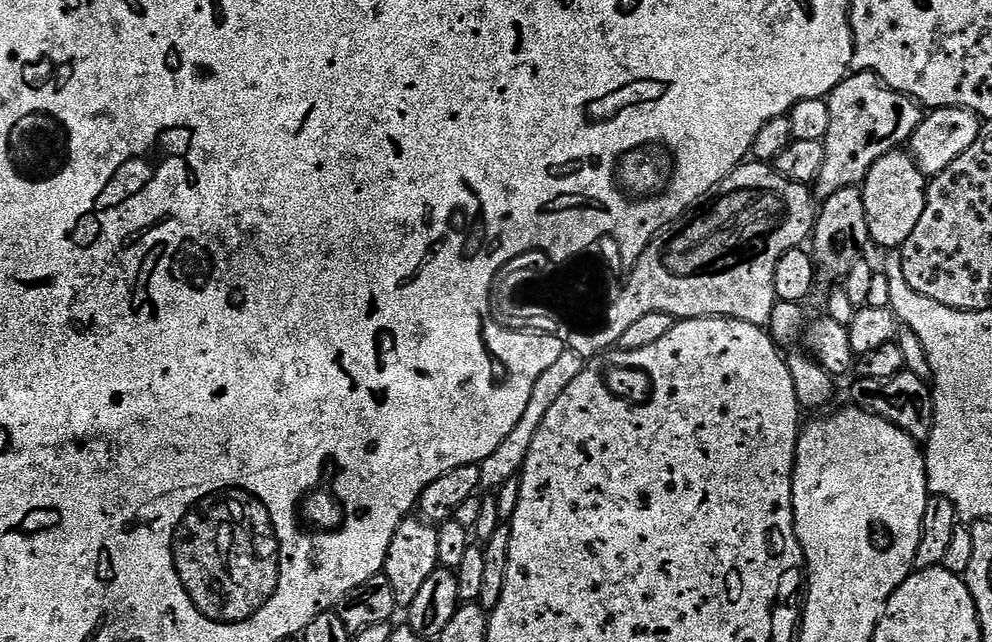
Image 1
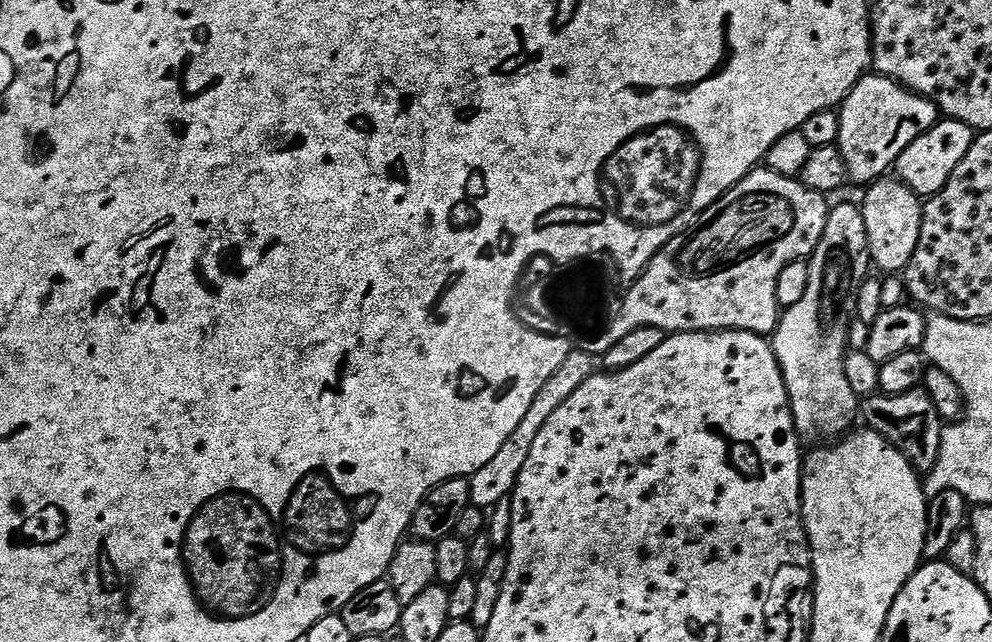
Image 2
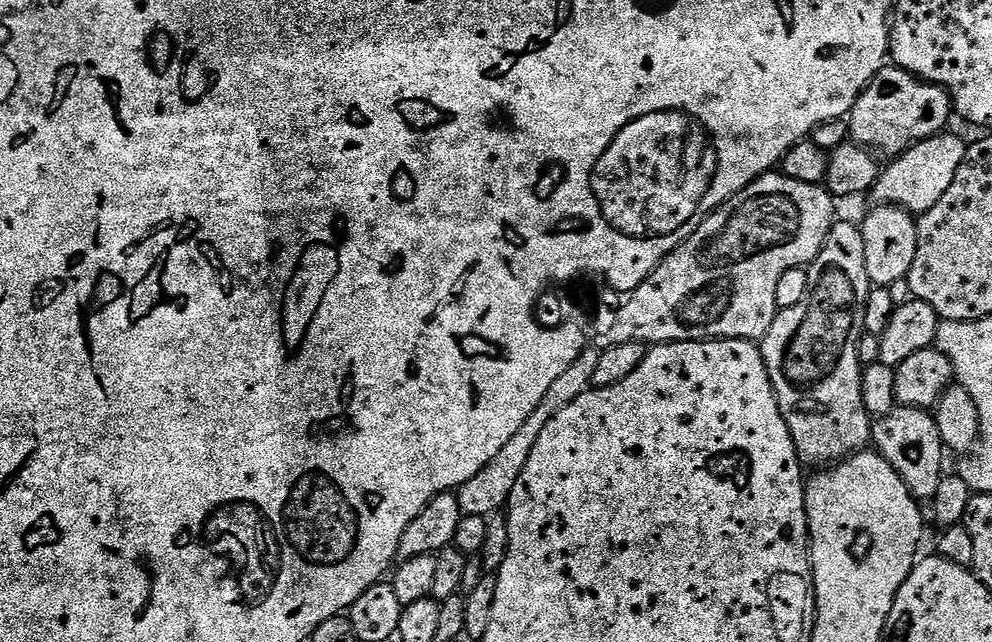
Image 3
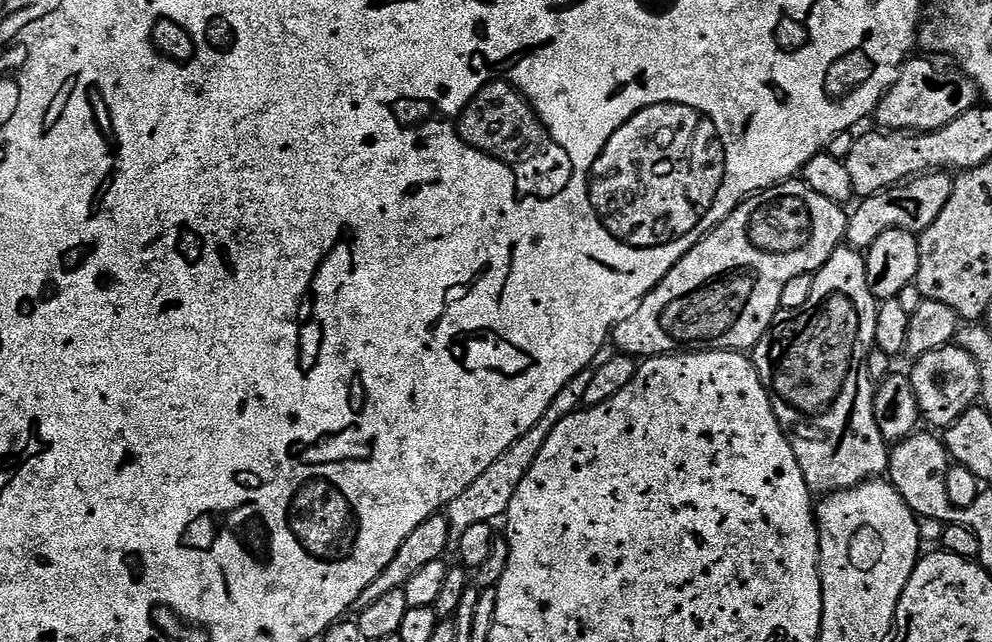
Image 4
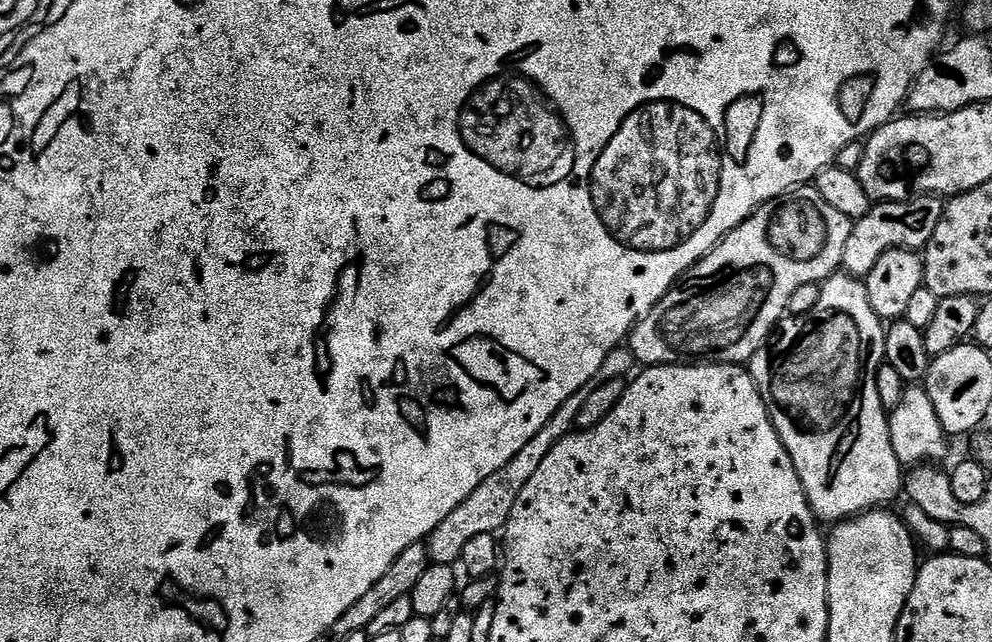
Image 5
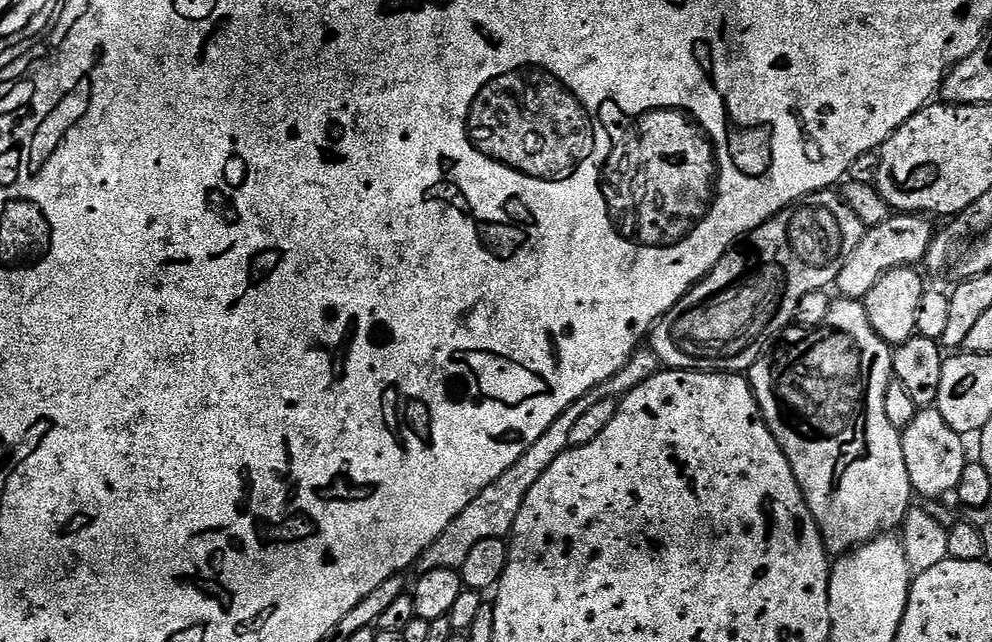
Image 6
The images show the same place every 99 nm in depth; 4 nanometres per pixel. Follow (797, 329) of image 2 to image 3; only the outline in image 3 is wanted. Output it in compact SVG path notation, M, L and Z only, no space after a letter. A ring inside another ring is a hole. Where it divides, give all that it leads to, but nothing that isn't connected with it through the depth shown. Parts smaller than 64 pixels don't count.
M842 220L833 223L822 250L808 268L810 286L806 298L802 298L798 306L779 309L770 330L758 344L796 452L801 461L820 464L816 466L828 466L865 451L872 439L874 423L862 398L864 368L858 354L860 339L865 334L866 302L870 291L864 233L857 225L855 228L850 221Z

